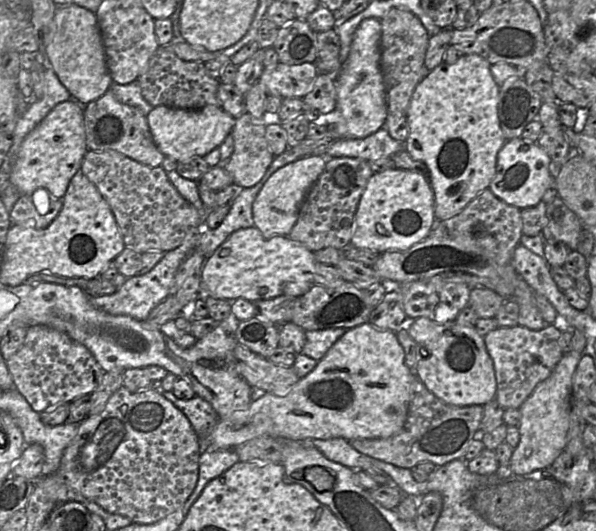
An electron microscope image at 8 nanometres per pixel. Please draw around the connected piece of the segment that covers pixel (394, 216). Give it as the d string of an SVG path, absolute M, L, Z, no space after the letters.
M400 168L375 172L360 197L350 245L379 254L389 250L407 250L434 228L434 205L433 190L422 174Z

